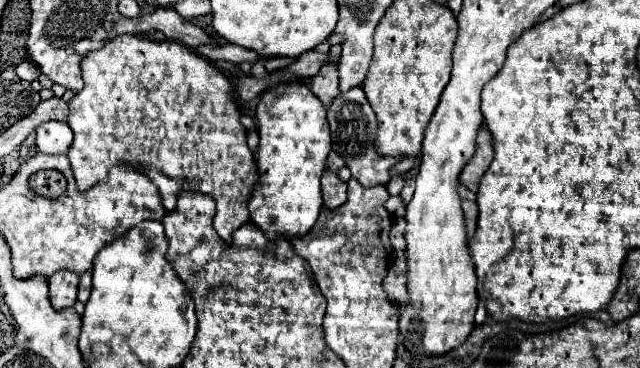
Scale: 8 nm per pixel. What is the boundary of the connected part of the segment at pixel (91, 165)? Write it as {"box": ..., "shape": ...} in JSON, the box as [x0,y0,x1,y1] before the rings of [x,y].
{"box":[68,35,258,243],"shape":[[[120,35],[102,49],[88,53],[82,61],[82,77],[84,89],[68,103],[68,125],[74,131],[68,159],[78,191],[88,191],[104,181],[116,163],[130,165],[150,177],[162,197],[166,213],[176,209],[180,191],[200,191],[210,195],[216,201],[214,229],[220,239],[230,243],[232,233],[250,221],[246,203],[258,173],[228,77],[224,77],[208,59],[198,57],[176,41],[156,43],[138,39],[136,35]]]}

